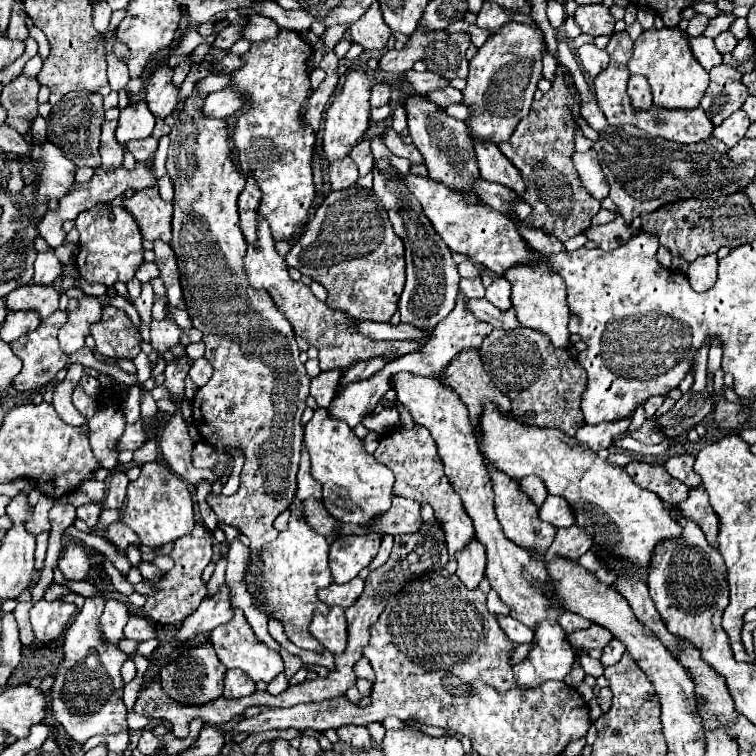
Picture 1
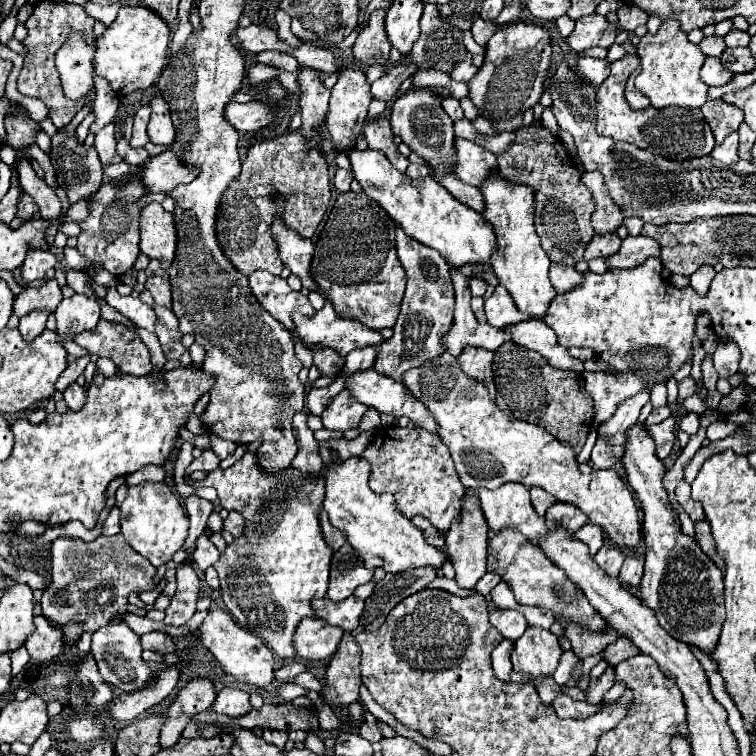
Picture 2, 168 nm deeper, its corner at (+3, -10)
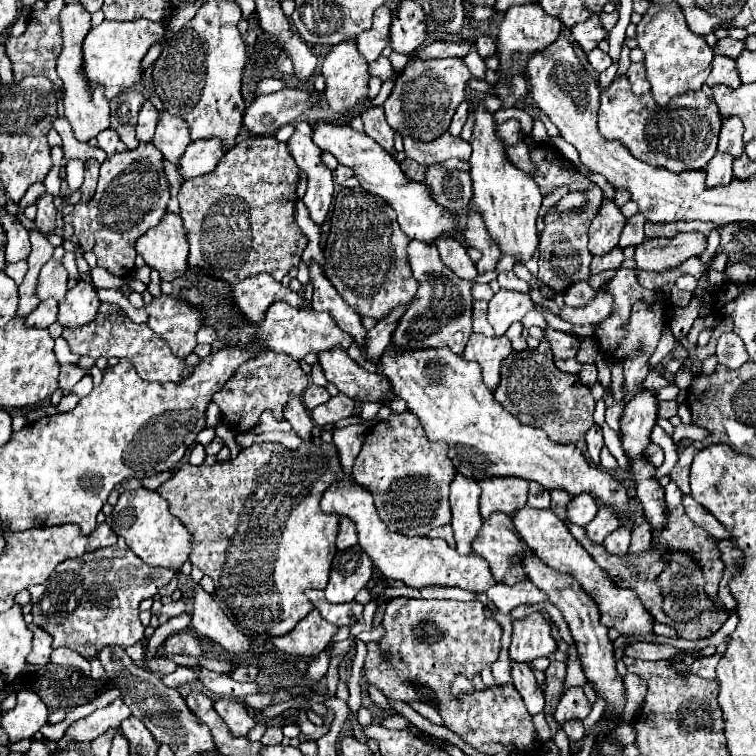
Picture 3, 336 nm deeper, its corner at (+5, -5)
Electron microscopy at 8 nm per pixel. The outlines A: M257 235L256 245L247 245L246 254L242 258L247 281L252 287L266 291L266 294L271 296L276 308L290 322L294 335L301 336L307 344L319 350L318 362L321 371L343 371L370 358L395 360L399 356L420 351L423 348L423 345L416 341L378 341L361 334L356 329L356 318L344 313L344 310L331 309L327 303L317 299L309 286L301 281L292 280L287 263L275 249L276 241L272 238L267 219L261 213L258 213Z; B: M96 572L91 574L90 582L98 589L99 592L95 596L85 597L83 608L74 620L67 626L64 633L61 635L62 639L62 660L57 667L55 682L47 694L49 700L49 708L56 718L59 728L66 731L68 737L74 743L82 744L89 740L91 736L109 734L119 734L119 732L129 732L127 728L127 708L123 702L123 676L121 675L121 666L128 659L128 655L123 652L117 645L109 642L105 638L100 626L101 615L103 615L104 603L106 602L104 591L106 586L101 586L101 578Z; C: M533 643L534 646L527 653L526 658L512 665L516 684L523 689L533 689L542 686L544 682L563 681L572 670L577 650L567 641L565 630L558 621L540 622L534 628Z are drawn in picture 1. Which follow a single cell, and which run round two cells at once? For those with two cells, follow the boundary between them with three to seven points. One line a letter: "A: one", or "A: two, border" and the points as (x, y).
A: one
B: one
C: one

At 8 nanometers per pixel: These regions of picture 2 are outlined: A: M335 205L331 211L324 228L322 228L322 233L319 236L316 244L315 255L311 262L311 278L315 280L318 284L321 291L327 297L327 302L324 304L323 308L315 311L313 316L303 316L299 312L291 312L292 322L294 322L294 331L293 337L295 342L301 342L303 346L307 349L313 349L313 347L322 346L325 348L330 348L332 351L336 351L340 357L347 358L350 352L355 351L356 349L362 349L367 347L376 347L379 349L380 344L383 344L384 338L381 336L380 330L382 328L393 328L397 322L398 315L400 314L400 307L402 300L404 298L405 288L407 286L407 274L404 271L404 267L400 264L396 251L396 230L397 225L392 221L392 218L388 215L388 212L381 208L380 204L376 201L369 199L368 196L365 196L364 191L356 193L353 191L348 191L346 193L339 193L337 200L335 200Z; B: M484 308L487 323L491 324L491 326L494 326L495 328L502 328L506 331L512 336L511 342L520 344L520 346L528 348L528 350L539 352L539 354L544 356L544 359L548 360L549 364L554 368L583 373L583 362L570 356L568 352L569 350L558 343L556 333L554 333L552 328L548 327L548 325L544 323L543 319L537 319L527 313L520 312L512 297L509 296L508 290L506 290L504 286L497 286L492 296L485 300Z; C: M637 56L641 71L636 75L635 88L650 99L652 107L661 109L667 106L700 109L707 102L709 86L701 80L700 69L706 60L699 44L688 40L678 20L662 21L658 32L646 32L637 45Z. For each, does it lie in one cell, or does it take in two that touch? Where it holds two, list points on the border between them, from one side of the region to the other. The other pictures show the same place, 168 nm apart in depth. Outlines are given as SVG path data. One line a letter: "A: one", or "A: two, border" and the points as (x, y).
A: two, border (327, 301), (331, 303), (333, 308), (342, 317), (357, 319), (379, 331)
B: two, border (535, 318), (507, 325), (503, 329)
C: one

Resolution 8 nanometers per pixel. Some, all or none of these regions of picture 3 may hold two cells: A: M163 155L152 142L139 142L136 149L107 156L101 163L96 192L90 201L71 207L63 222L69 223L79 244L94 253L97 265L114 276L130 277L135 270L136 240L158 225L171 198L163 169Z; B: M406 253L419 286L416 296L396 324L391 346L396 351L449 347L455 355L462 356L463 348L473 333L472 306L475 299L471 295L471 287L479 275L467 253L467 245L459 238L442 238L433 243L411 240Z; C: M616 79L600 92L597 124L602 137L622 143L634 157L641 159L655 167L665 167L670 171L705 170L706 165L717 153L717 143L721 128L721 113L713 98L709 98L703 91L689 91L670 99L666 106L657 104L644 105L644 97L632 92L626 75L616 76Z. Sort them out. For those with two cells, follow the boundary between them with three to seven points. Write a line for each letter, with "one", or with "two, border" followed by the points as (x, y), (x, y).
A: one
B: two, border (435, 242), (439, 258), (460, 278), (472, 284)
C: one

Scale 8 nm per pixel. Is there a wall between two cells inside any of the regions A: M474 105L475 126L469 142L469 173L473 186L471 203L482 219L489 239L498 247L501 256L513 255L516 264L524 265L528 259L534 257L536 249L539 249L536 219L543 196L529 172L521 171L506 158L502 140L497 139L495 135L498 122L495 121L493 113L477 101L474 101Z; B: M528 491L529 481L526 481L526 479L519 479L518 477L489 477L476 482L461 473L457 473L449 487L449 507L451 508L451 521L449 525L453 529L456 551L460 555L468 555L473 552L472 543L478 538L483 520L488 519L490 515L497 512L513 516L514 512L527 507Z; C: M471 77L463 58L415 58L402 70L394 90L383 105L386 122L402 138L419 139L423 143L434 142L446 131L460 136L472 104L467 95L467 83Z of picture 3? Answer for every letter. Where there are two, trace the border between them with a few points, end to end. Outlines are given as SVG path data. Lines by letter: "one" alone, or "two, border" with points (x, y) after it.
A: one
B: two, border (477, 482), (480, 490), (477, 508), (482, 520)
C: two, border (467, 100), (465, 99), (455, 109), (447, 128), (448, 130)

